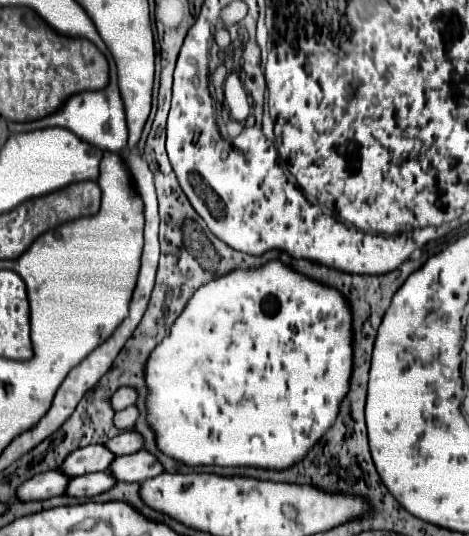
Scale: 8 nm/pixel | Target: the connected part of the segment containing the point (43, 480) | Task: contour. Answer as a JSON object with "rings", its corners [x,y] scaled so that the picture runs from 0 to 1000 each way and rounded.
{"rings":[[[124,879],[85,882],[85,886],[51,897],[51,905],[43,905],[43,912],[34,916],[34,927],[43,935],[107,931],[107,927],[132,924],[141,912],[141,901],[145,901],[145,890],[124,882]]]}

